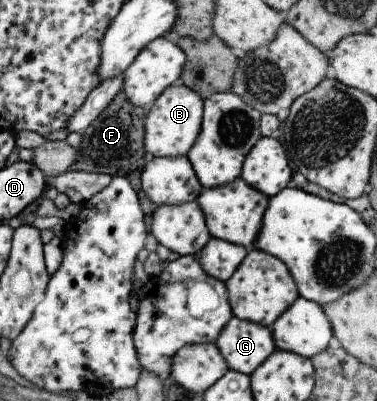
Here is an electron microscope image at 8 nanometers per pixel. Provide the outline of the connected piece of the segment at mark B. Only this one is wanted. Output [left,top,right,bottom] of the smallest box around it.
[143,83,203,157]

